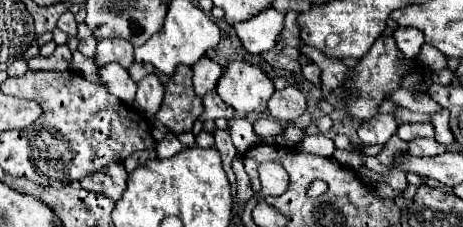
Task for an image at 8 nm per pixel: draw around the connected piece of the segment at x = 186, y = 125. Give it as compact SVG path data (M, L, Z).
M179 65L173 77L165 83L165 97L155 117L175 135L191 131L195 119L203 113L203 99L195 95L191 69Z

